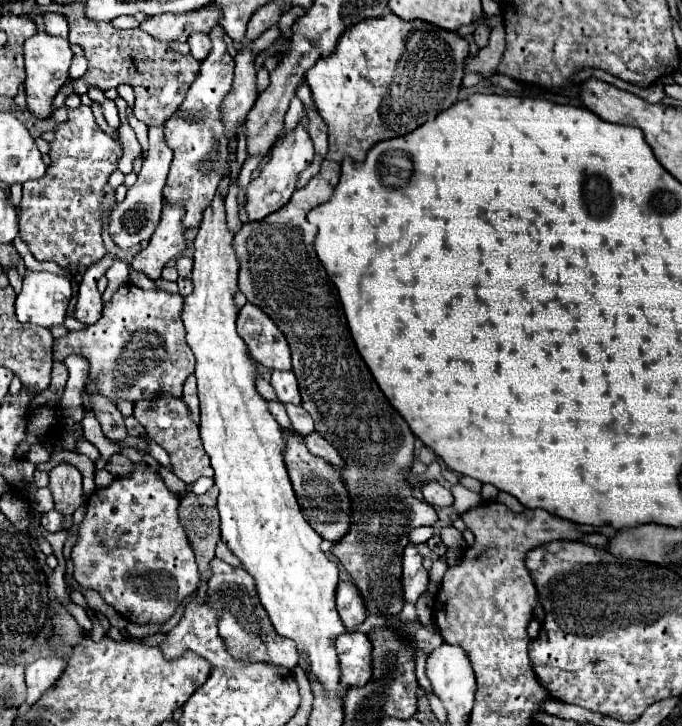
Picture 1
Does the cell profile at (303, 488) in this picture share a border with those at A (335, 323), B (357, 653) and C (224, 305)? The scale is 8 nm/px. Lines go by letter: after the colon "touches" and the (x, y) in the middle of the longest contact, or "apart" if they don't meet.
A: touches (349, 504)
B: apart
C: touches (294, 490)

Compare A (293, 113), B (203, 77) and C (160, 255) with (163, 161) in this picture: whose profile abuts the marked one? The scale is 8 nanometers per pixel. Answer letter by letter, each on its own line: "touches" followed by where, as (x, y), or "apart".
A: apart
B: touches (169, 165)
C: touches (158, 222)

